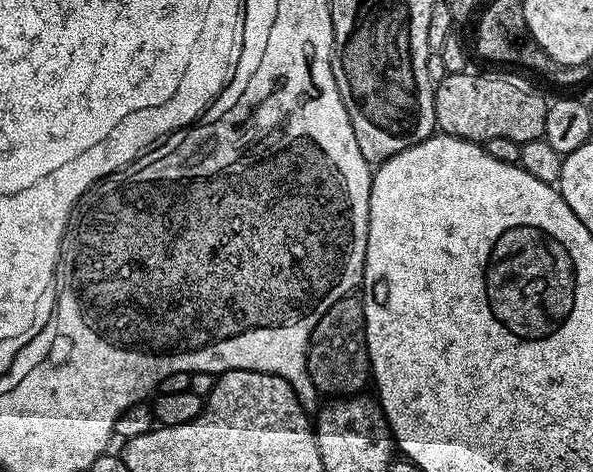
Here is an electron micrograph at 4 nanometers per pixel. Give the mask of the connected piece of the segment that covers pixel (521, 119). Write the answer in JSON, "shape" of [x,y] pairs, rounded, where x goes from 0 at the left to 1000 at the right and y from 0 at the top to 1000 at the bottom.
{"shape":[[[788,150],[782,155],[754,155],[747,172],[737,174],[732,182],[732,252],[737,271],[755,284],[759,290],[774,290],[784,299],[804,299],[816,303],[823,294],[863,294],[870,303],[884,305],[885,299],[906,299],[916,288],[919,278],[919,244],[924,225],[922,210],[912,206],[907,199],[907,189],[901,180],[892,180],[880,163],[858,163],[853,150],[833,150],[840,155],[798,155],[798,150]]]}

